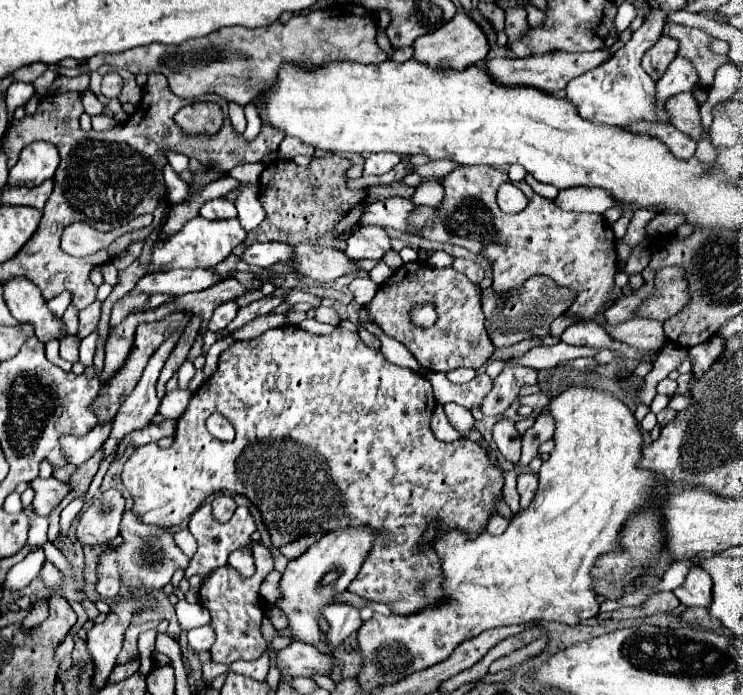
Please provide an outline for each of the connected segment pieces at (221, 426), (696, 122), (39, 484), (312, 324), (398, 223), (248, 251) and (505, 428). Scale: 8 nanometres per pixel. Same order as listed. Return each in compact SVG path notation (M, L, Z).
M213 413L207 419L207 427L209 427L209 433L221 441L235 439L235 427L221 413Z
M679 93L667 101L667 113L671 123L693 141L699 141L703 135L699 105L691 93Z
M37 477L35 481L31 481L31 487L35 489L33 507L43 517L47 517L61 503L61 499L71 491L71 485L61 483L55 477L49 477L49 479Z
M306 318L300 323L300 328L315 335L327 335L335 329L331 324L315 321L315 318Z
M403 197L375 201L361 215L357 227L393 227L399 231L407 231L405 217L407 211L411 211L411 207L415 207L411 199L403 199Z
M253 243L245 247L241 259L249 265L257 267L269 267L273 263L289 261L291 259L291 245L285 243Z
M501 419L493 427L493 441L497 443L501 455L517 465L521 457L521 435L515 429L515 423L511 419Z

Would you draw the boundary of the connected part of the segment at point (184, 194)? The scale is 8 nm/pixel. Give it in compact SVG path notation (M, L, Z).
M163 169L163 177L165 177L165 185L167 185L167 197L173 205L183 203L189 197L189 185L171 169Z

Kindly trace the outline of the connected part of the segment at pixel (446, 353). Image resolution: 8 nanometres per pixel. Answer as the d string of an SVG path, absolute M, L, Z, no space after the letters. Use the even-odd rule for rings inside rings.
M423 261L401 265L391 279L379 285L377 295L371 299L371 303L359 309L359 321L371 321L381 327L385 335L403 343L421 367L431 371L445 373L447 369L455 367L479 369L489 361L495 351L483 327L481 289L469 283L469 279L463 273L457 273L453 267L435 269L425 265ZM415 303L435 303L439 315L435 327L413 327L413 323L409 321L409 309Z

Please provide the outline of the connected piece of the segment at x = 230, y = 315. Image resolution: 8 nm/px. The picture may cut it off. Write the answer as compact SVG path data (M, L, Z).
M227 301L227 303L223 303L219 309L215 309L215 313L213 313L211 321L209 321L209 329L211 329L211 331L225 329L225 327L235 319L237 311L239 311L237 301Z

